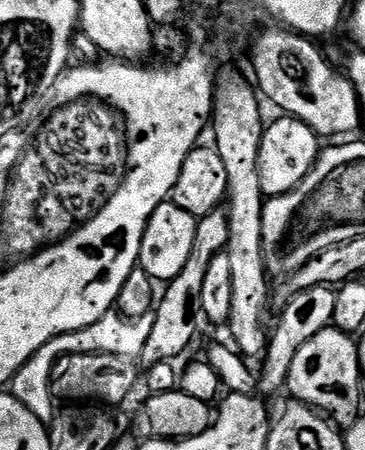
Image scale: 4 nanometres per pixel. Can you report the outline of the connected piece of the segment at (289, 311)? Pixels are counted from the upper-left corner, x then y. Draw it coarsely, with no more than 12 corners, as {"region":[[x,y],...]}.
{"region":[[336,289],[287,298],[271,330],[259,388],[285,388],[294,355],[334,319]]}

